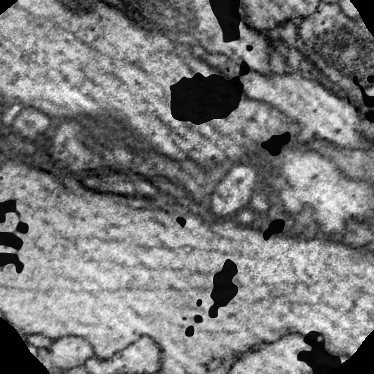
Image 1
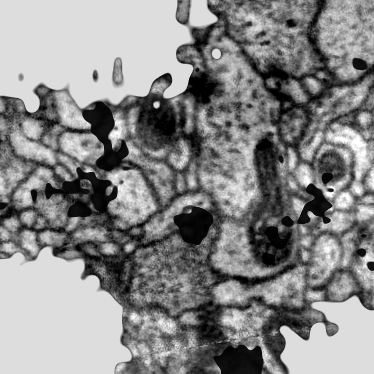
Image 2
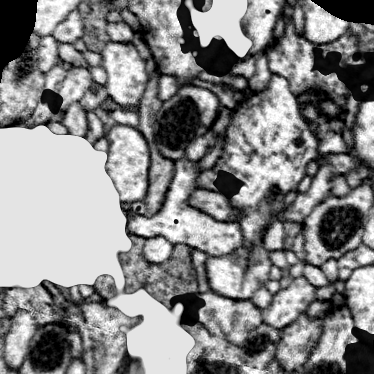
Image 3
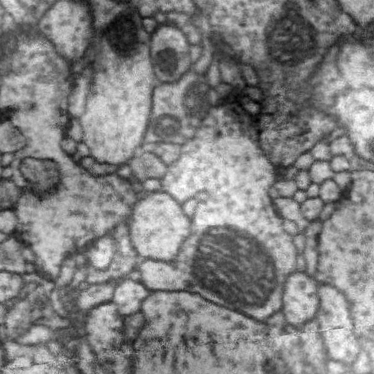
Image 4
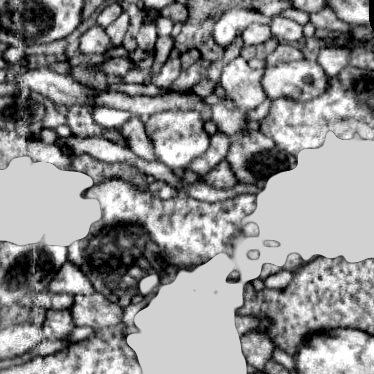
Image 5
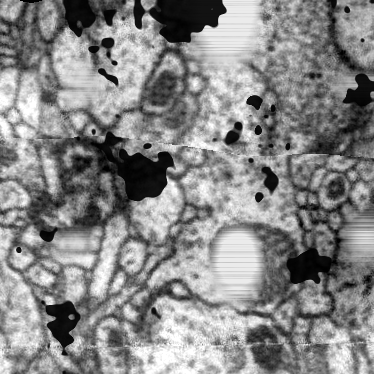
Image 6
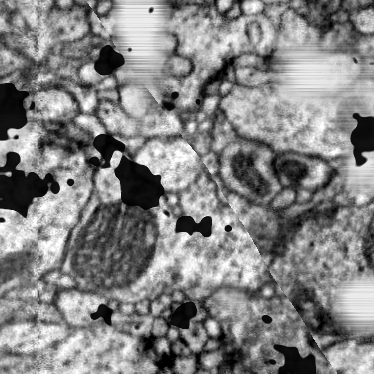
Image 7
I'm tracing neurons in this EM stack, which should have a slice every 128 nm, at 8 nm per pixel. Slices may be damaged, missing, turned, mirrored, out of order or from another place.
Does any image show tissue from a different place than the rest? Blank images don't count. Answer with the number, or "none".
1

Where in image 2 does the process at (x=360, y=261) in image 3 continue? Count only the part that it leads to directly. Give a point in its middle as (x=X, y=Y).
(x=338, y=132)

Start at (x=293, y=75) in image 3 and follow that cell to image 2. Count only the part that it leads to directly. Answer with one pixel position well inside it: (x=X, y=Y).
(x=272, y=22)

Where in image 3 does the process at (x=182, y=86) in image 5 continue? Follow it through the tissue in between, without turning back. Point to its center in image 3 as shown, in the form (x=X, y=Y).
(x=75, y=117)

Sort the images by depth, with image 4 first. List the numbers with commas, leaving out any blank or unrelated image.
4, 7, 6, 5, 2, 3

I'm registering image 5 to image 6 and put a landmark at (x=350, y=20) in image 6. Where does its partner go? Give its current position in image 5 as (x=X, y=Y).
(x=365, y=353)

